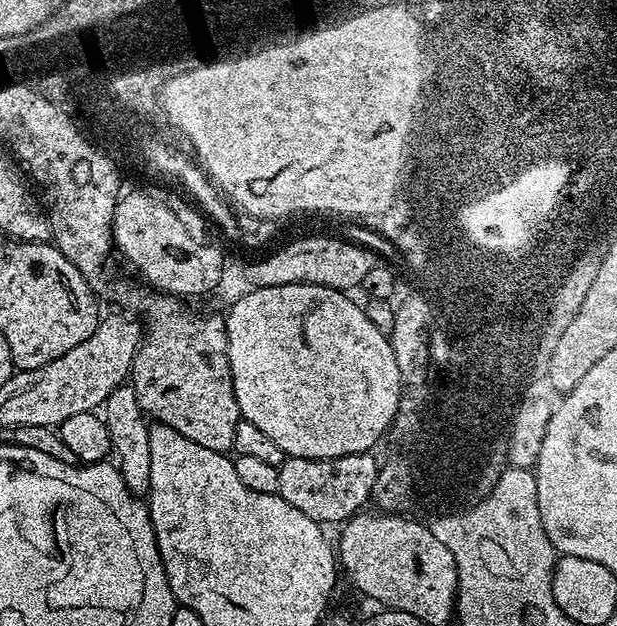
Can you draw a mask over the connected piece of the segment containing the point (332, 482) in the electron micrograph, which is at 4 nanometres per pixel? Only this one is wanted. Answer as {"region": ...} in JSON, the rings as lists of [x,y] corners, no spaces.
{"region":[[[372,452],[337,458],[285,457],[278,472],[278,494],[282,500],[286,500],[286,504],[294,504],[298,512],[306,512],[310,520],[321,524],[344,524],[369,505],[379,472],[380,463]]]}

